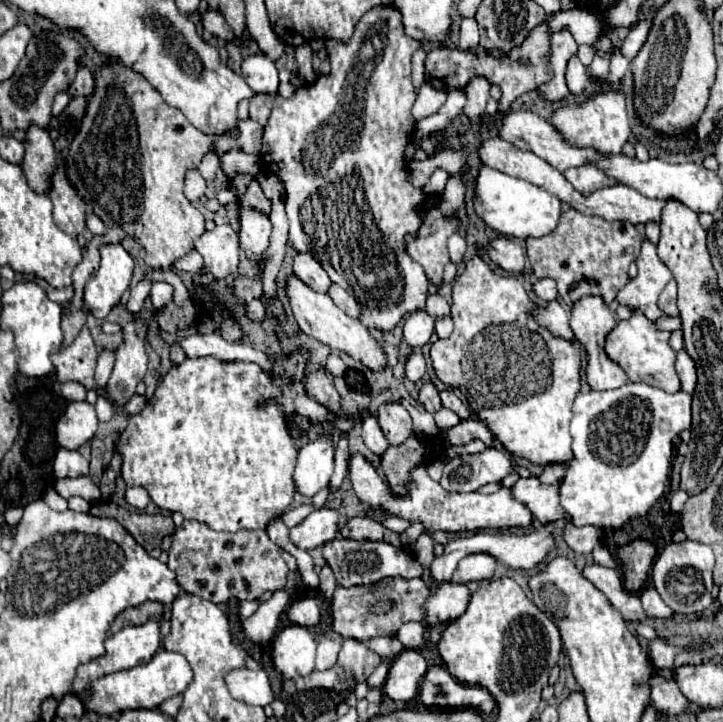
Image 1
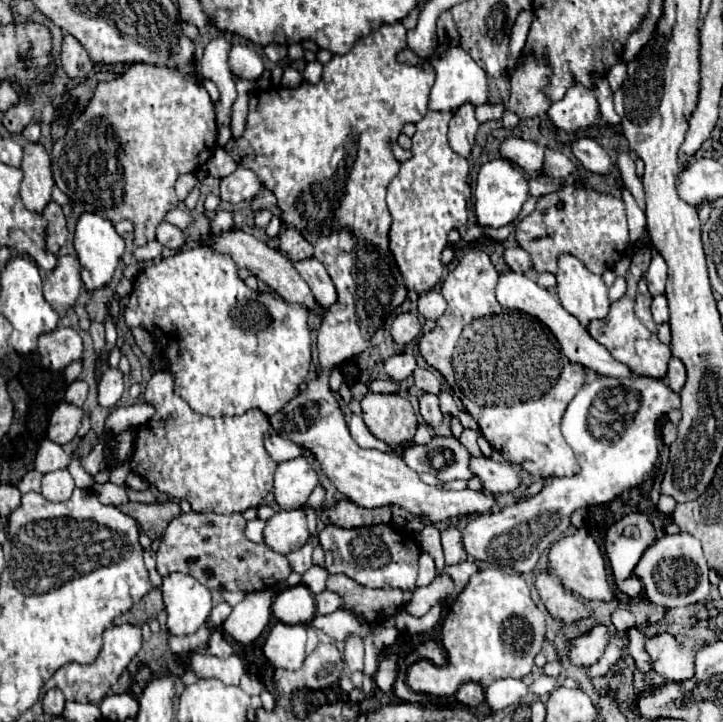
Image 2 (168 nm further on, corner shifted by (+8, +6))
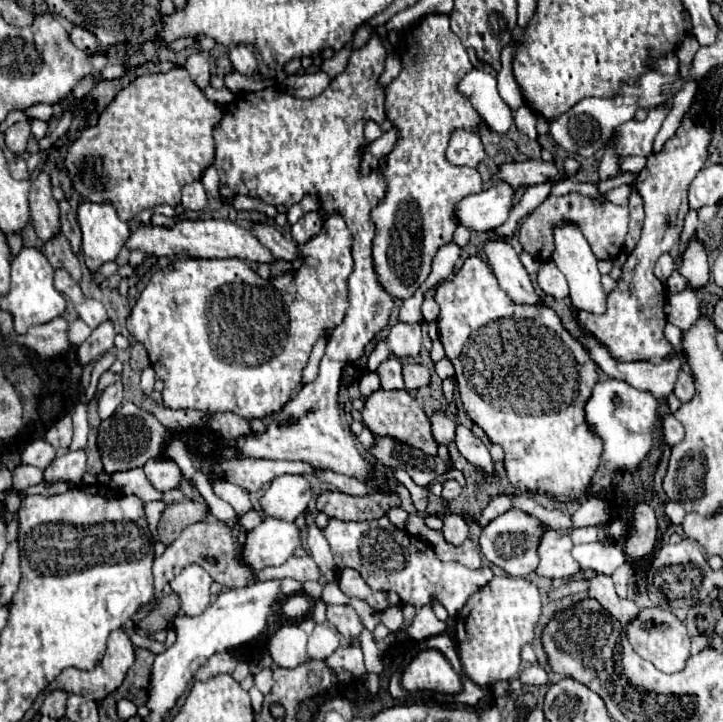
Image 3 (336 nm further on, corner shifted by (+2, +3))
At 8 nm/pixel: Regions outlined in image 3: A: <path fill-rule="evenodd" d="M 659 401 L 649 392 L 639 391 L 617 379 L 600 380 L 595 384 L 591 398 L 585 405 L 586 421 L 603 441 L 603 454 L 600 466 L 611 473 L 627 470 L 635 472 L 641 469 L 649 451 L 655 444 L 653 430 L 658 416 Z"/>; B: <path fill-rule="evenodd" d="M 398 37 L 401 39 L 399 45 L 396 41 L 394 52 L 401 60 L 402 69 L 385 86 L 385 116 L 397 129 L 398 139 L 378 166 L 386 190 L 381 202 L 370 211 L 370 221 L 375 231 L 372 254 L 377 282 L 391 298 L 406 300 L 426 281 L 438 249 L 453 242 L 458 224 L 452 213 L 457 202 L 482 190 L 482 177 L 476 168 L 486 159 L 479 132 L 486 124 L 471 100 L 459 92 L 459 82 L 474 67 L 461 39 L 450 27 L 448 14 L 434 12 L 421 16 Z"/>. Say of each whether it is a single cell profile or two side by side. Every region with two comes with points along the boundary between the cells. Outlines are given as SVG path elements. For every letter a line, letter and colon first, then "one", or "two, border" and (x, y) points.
A: one
B: two, border (478, 130), (459, 127), (448, 138), (444, 152), (445, 157), (453, 164), (475, 168)

